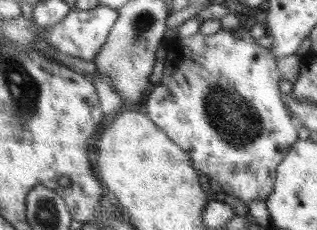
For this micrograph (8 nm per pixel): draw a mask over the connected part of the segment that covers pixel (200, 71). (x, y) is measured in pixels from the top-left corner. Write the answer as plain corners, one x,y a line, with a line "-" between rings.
222,28
209,36
195,33
191,37
173,37
167,41
163,81
147,94
143,110
171,141
189,153
193,167
199,173
217,181
224,195
233,195
249,204
269,197
278,165
299,137
296,122
281,98
281,78
273,54
269,49
260,47
247,30
244,30
241,40
234,38
234,32

